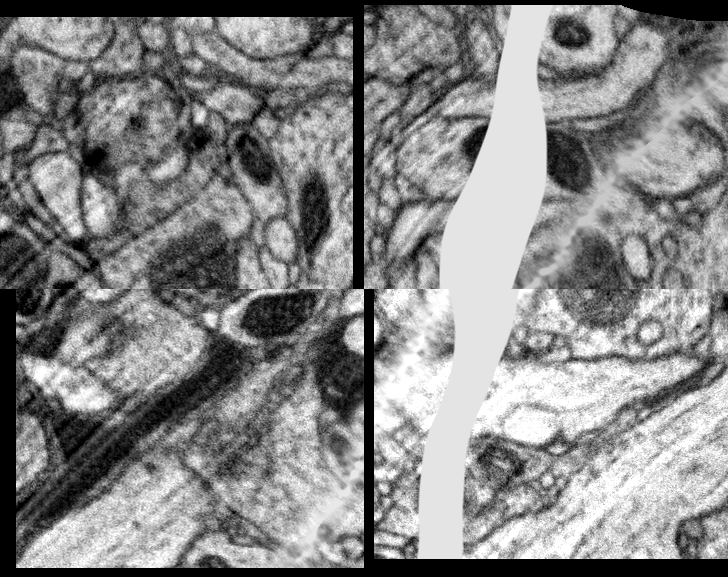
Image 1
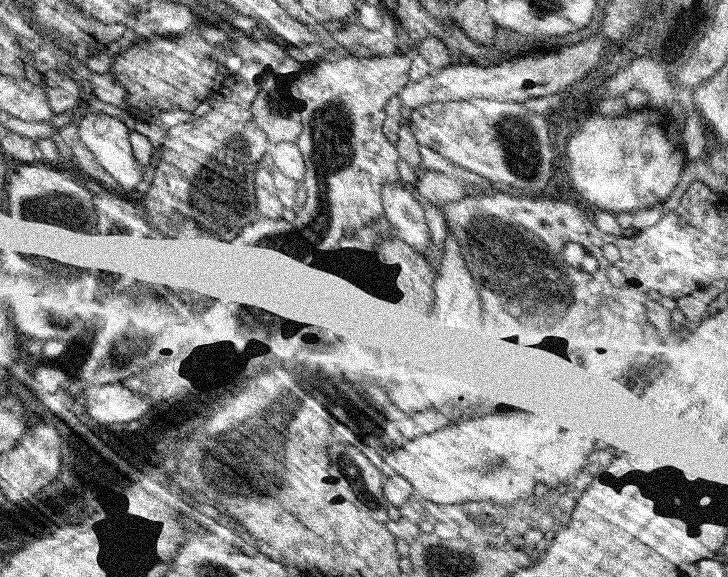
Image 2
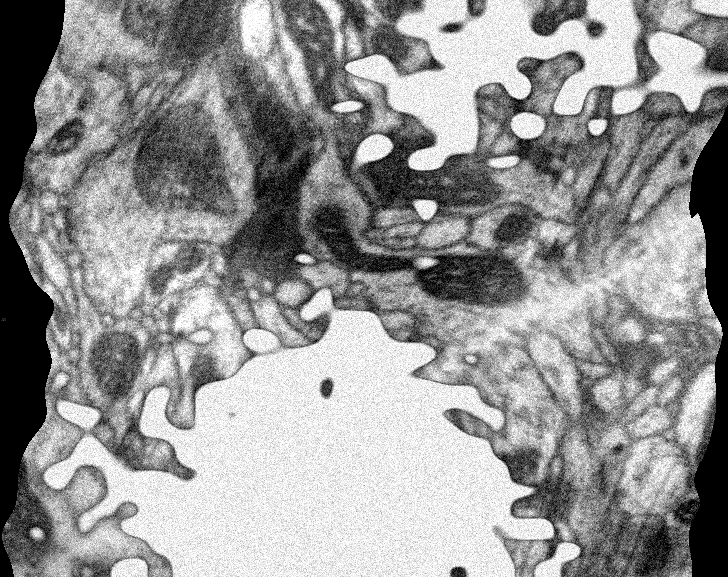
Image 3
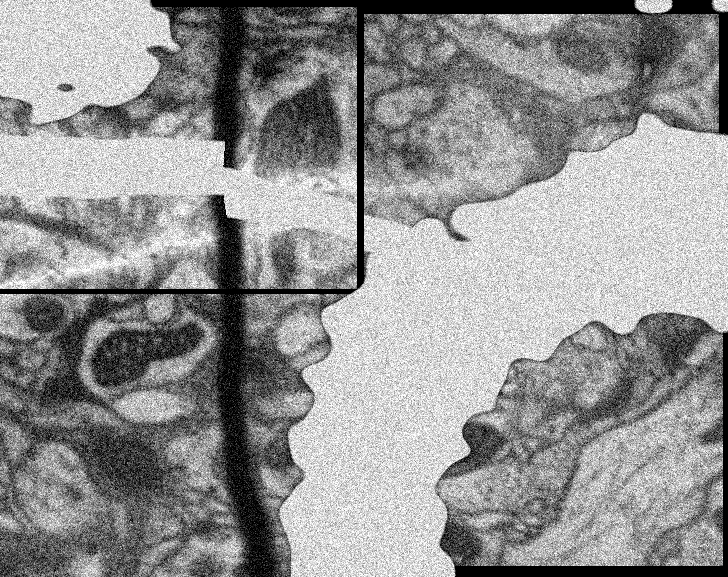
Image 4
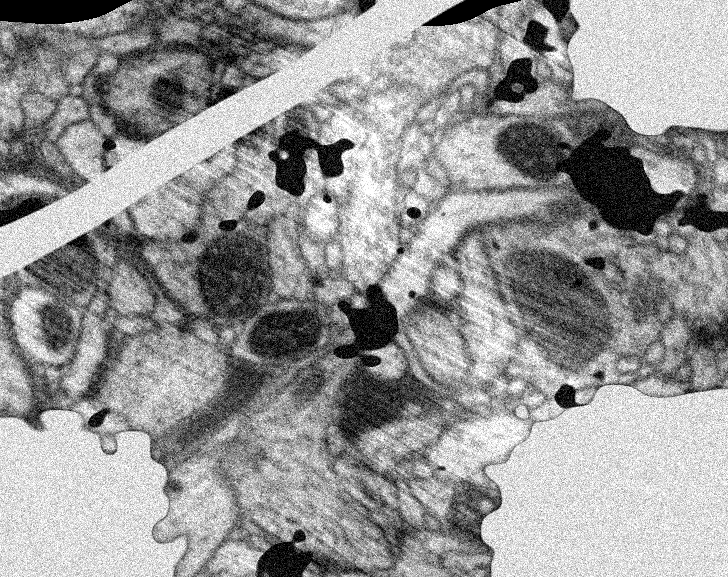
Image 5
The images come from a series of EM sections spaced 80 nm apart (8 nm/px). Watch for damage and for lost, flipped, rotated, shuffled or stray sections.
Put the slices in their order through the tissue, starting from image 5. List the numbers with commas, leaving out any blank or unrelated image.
5, 1, 2, 3, 4

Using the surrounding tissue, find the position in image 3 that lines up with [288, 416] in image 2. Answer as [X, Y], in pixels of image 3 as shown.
[220, 215]

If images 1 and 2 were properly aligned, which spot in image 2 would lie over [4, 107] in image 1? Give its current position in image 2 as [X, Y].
[40, 74]

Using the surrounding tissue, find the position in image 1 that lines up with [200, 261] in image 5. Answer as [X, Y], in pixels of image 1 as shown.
[151, 265]

